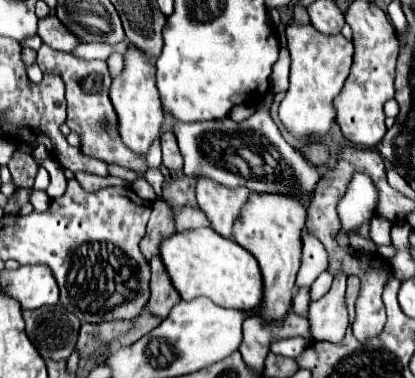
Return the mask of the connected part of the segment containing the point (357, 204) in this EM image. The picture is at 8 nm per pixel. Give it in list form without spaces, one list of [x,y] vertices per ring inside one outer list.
[[[353,174],[353,180],[347,186],[347,194],[337,204],[337,214],[341,220],[341,232],[349,236],[349,246],[353,246],[357,252],[363,254],[375,254],[377,246],[369,240],[357,234],[359,226],[365,224],[377,208],[379,202],[379,190],[375,182],[365,174]]]

